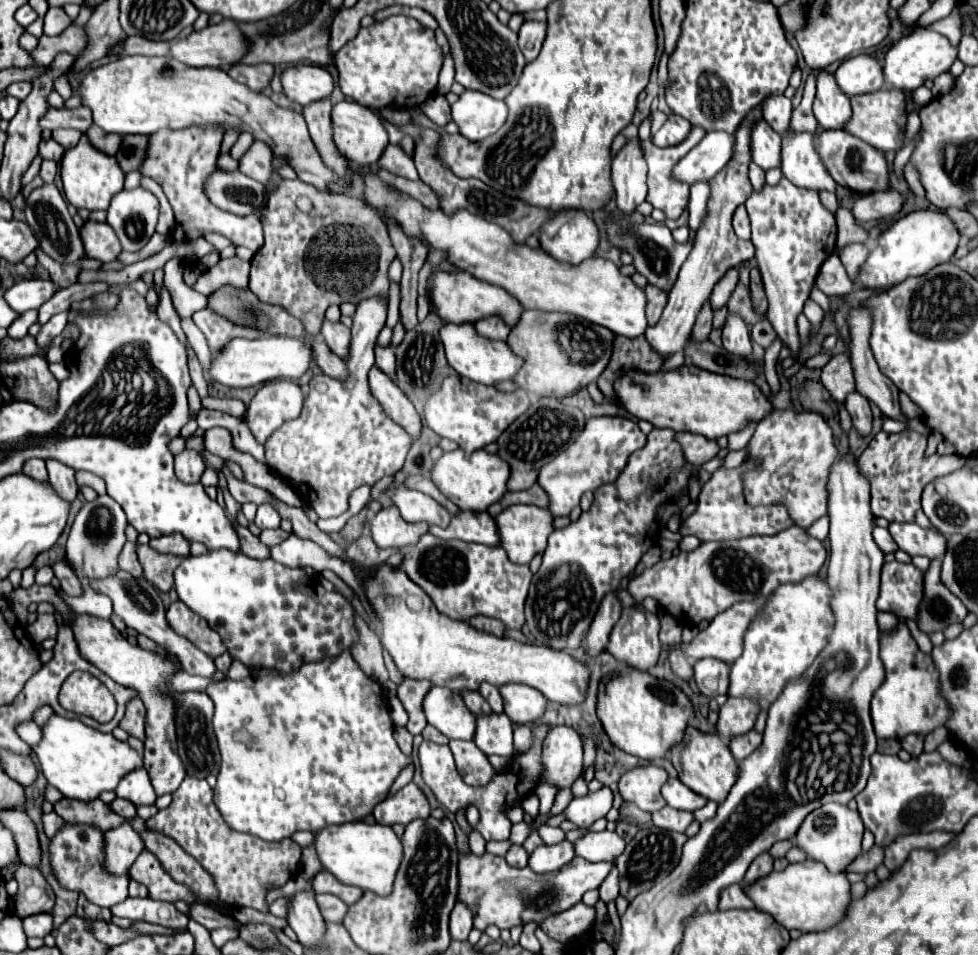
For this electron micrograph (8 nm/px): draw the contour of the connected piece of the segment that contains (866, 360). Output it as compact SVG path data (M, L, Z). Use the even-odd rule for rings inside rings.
M854 306L848 312L846 318L848 330L850 330L850 342L848 342L848 350L850 350L850 360L852 360L852 368L854 368L854 378L856 378L856 390L872 400L888 418L896 418L896 420L904 420L900 408L898 408L898 388L880 372L874 354L870 352L870 308L866 306Z

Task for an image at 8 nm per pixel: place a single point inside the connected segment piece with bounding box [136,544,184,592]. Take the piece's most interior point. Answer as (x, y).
(158, 568)

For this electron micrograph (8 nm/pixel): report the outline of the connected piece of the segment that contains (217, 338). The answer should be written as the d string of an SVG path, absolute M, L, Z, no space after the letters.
M208 308L198 310L192 316L192 320L204 332L212 354L218 354L234 338L252 338L252 340L262 338L262 332L250 332L250 328L238 328L236 324L230 324L230 320L222 320L222 316L210 312Z

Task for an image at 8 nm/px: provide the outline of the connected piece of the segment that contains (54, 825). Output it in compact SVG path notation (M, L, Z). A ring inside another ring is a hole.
M50 812L50 814L44 814L44 832L48 838L52 838L56 832L60 832L64 826L66 826L66 820L62 820L56 812Z

